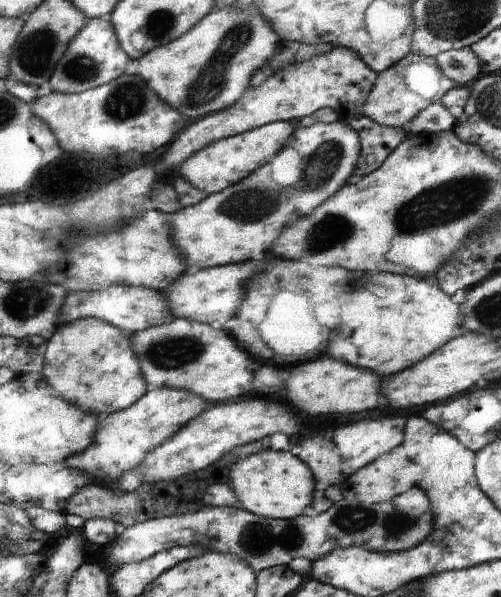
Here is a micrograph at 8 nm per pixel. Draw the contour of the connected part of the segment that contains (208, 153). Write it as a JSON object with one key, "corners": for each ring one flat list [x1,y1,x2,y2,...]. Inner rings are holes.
{"corners":[[276,122,263,125,255,130,243,134,221,139,211,143,191,155,180,169,186,181,194,185,198,191,204,191,207,195,226,190,228,186,242,182,253,171,270,163,284,149,284,143,294,133,292,122]]}

